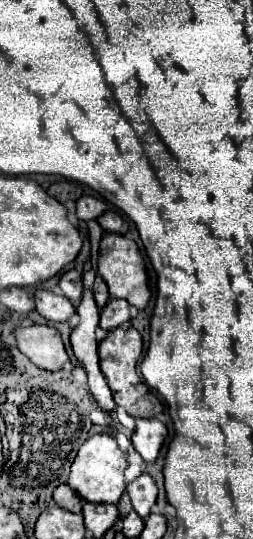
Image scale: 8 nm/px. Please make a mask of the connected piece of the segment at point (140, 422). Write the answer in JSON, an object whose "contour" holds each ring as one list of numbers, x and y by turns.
{"contour":[[136,419,136,433,132,443,146,463,154,463,160,457,168,429,158,419]]}

